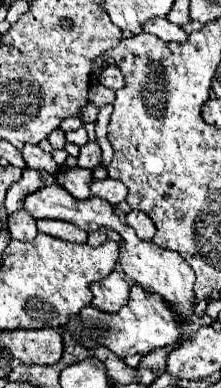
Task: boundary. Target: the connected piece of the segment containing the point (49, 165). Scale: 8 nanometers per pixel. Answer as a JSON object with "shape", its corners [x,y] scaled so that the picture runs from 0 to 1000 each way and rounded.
{"shape":[[[113,371],[95,381],[95,397],[104,397],[104,412],[122,423],[122,433],[186,433],[186,438],[213,438],[222,448],[258,448],[267,428],[258,418],[231,407],[231,397],[195,392],[176,376],[158,371]]]}

